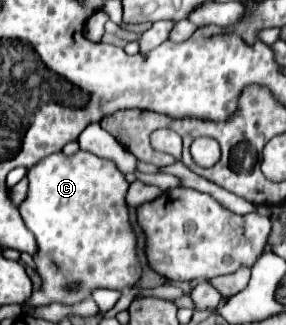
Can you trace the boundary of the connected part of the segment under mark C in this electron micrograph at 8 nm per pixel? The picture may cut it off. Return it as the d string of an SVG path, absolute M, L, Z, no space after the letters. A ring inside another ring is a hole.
M78 150L72 156L64 156L62 152L50 154L28 170L28 196L20 204L20 212L38 242L38 254L34 262L42 278L42 290L34 292L26 306L38 308L38 306L48 306L52 302L76 304L82 302L96 288L124 290L132 288L140 280L142 268L136 256L136 236L128 224L128 208L124 202L126 192L128 192L128 182L124 180L124 174L116 168L116 164L98 158L86 150Z

